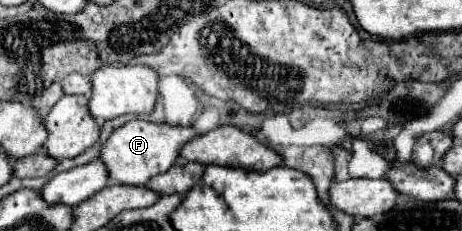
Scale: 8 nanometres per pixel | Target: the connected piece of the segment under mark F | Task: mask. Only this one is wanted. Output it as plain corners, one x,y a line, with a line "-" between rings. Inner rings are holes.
137,118
113,130
113,134
101,146
99,160
105,164
107,174
113,182
123,186
143,186
145,180
167,172
177,162
181,144
189,142
193,136
197,136
197,132
191,126
177,128
169,124
151,124

